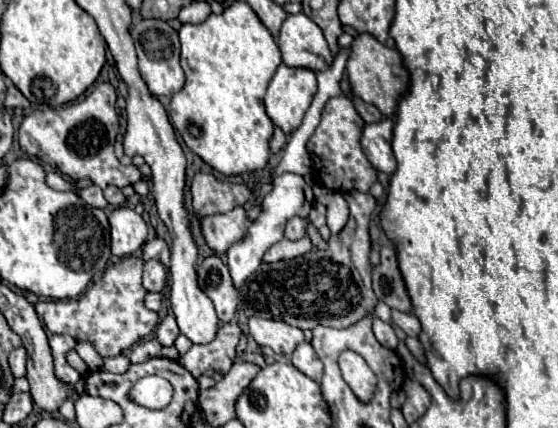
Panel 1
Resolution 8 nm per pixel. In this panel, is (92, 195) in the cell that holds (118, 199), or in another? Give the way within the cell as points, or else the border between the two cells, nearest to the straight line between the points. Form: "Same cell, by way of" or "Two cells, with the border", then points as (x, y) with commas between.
Two cells, with the border (103, 190), (104, 197), (106, 198), (106, 201), (108, 201), (109, 207)

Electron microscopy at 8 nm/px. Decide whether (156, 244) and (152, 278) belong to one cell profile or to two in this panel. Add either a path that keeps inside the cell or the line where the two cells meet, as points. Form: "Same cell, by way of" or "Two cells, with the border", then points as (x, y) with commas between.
Two cells, with the border (143, 261), (149, 261), (150, 259), (159, 259), (162, 262), (162, 265), (164, 265), (164, 267), (168, 269)

